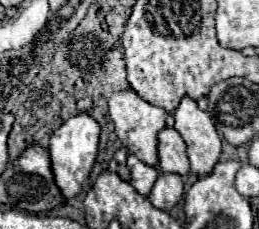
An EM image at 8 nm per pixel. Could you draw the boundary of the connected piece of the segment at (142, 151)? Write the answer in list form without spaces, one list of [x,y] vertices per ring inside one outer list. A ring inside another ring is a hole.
[[[133,89],[127,91],[119,91],[109,99],[109,117],[115,123],[115,133],[119,137],[119,141],[123,143],[123,147],[137,155],[143,163],[151,165],[151,167],[159,167],[159,157],[157,157],[157,133],[165,127],[165,119],[167,113],[161,107],[153,107],[147,101],[143,101]]]

